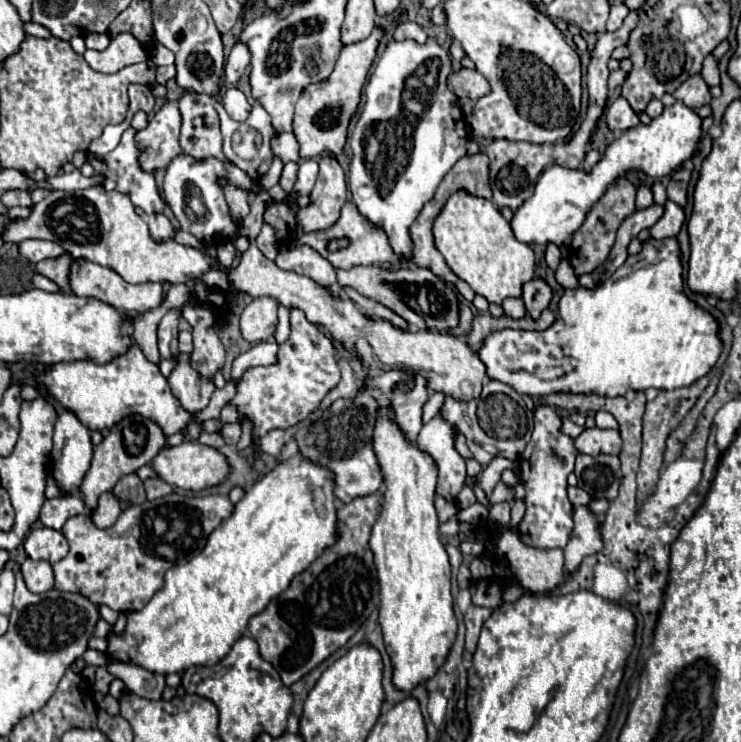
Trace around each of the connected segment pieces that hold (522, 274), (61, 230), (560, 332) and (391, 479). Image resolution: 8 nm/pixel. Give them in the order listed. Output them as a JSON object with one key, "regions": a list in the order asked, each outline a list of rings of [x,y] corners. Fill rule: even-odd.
{"regions":[[[[457,191],[445,203],[439,219],[433,225],[435,245],[443,253],[449,269],[469,283],[469,287],[483,295],[489,303],[501,305],[507,297],[521,297],[523,285],[535,277],[535,255],[533,249],[525,243],[519,243],[513,237],[509,223],[503,219],[499,209],[487,201],[465,191]],[[499,255],[513,255],[509,261],[501,263]]],[[[103,185],[83,191],[51,191],[33,207],[33,213],[27,219],[11,221],[3,233],[3,241],[7,243],[19,243],[25,239],[53,241],[73,259],[83,257],[109,267],[127,283],[187,283],[189,279],[199,279],[211,265],[215,265],[215,259],[197,249],[179,245],[173,239],[167,243],[155,243],[149,235],[147,223],[135,213],[131,199],[119,191],[105,191]]],[[[647,239],[643,243],[643,251],[639,255],[629,255],[629,259],[625,261],[625,265],[611,277],[607,279],[607,283],[601,283],[595,289],[585,289],[585,287],[577,287],[577,289],[567,289],[559,301],[559,313],[561,317],[553,323],[553,327],[549,327],[547,331],[513,331],[513,329],[503,329],[497,331],[493,335],[489,335],[485,339],[485,345],[479,351],[481,361],[487,367],[487,375],[491,379],[497,379],[501,383],[511,385],[515,391],[523,393],[523,395],[531,395],[531,397],[541,397],[541,395],[549,395],[555,391],[595,391],[597,395],[623,395],[627,389],[633,391],[645,391],[649,387],[655,389],[679,389],[679,387],[689,387],[691,383],[695,383],[699,377],[707,375],[711,371],[711,367],[717,363],[719,355],[723,353],[723,341],[719,337],[719,321],[701,305],[697,305],[693,299],[687,297],[685,293],[685,283],[683,283],[683,263],[681,263],[681,249],[677,239]]],[[[391,405],[377,407],[377,423],[373,429],[373,451],[377,455],[385,483],[381,515],[373,525],[371,541],[369,541],[369,547],[375,555],[375,565],[381,585],[379,623],[383,627],[383,639],[395,669],[393,683],[401,691],[411,691],[415,685],[431,679],[435,671],[443,665],[457,633],[453,595],[451,595],[451,565],[439,535],[439,521],[435,511],[437,465],[427,451],[421,451],[415,443],[407,439],[403,429],[395,423],[395,411]]]]}

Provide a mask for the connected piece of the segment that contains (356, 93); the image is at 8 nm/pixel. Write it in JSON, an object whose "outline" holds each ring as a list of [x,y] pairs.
{"outline":[[[375,27],[367,39],[345,45],[329,79],[303,89],[303,95],[295,105],[295,119],[293,119],[293,133],[301,145],[299,149],[301,159],[313,159],[327,153],[337,157],[343,153],[351,117],[357,113],[357,107],[361,103],[361,89],[367,81],[369,69],[377,55],[377,45],[383,39],[383,35],[385,35],[385,29]]]}

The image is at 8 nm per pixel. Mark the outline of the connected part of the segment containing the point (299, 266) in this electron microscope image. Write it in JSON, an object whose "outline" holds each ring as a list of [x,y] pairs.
{"outline":[[[307,245],[297,247],[293,251],[279,253],[275,263],[277,263],[277,267],[281,267],[285,271],[295,271],[299,275],[307,275],[323,287],[335,287],[335,283],[337,283],[335,269],[331,267],[331,263],[327,263],[327,259],[323,259],[317,251],[311,251],[311,247],[307,247]]]}

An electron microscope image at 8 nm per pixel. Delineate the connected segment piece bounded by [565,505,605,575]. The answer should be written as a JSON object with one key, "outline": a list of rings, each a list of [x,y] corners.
{"outline":[[[587,505],[575,507],[575,529],[571,543],[565,547],[565,573],[571,575],[587,555],[595,555],[603,547],[605,543],[593,511]]]}

